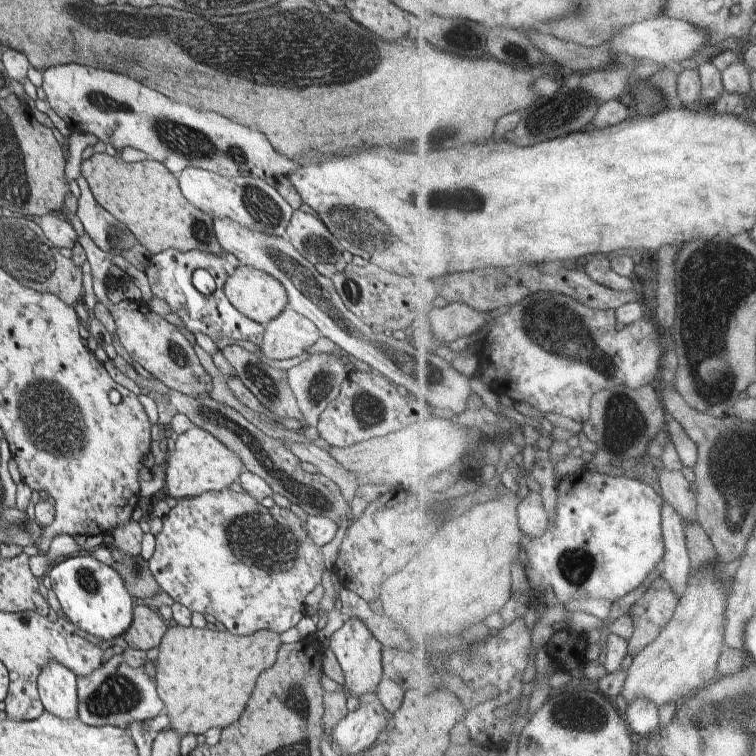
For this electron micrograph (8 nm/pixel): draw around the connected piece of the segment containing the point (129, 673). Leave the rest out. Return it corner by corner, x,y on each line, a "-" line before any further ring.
114,655
87,676
77,676
77,718
86,725
102,727
109,725
126,730
132,722
144,722
164,713
164,704
158,697
155,678
150,678
144,668
128,666
122,655

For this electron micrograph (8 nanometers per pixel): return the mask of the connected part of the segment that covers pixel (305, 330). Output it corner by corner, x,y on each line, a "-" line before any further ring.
289,306
264,326
263,344
259,347
268,360
290,360
303,354
320,337
318,328

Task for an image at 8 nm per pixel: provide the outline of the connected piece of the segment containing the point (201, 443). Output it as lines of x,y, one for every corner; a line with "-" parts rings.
194,426
180,434
174,442
174,450
168,451
166,458
166,485
164,490
168,497
182,499
198,497
209,491
229,489
232,483
238,482
244,471
240,458
206,430

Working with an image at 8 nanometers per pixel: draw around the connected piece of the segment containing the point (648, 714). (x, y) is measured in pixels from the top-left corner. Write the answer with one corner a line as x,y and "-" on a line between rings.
647,697
629,703
626,717
632,729
640,735
654,735
662,724
660,706

